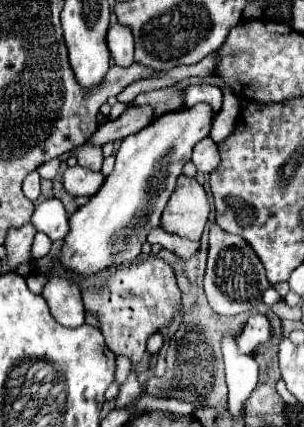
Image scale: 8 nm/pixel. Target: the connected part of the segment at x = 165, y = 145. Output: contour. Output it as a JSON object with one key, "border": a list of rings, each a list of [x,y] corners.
{"border":[[[208,105],[178,109],[152,121],[148,127],[122,141],[114,171],[90,203],[70,217],[70,233],[64,239],[62,263],[78,273],[92,275],[110,265],[122,265],[142,253],[146,235],[160,223],[160,215],[174,191],[190,153],[210,133],[212,113]]]}

